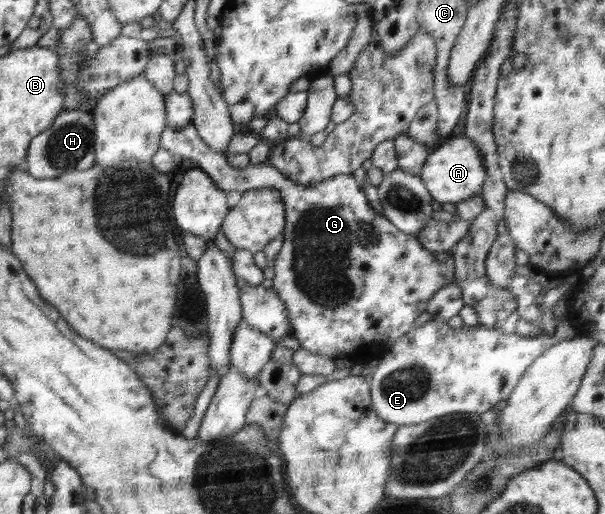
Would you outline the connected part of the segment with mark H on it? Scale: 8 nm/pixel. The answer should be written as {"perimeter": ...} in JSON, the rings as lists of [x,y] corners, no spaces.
{"perimeter":[[[84,108],[60,112],[46,131],[30,141],[23,167],[36,179],[50,179],[66,172],[90,169],[94,166],[94,131],[92,112]]]}

